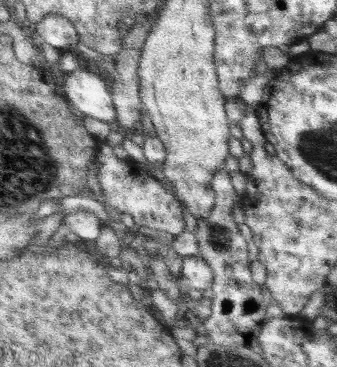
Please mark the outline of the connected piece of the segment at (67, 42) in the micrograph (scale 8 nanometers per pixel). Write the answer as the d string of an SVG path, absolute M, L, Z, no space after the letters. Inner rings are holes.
M46 16L36 24L36 30L44 42L56 49L76 47L79 42L77 30L62 16Z

